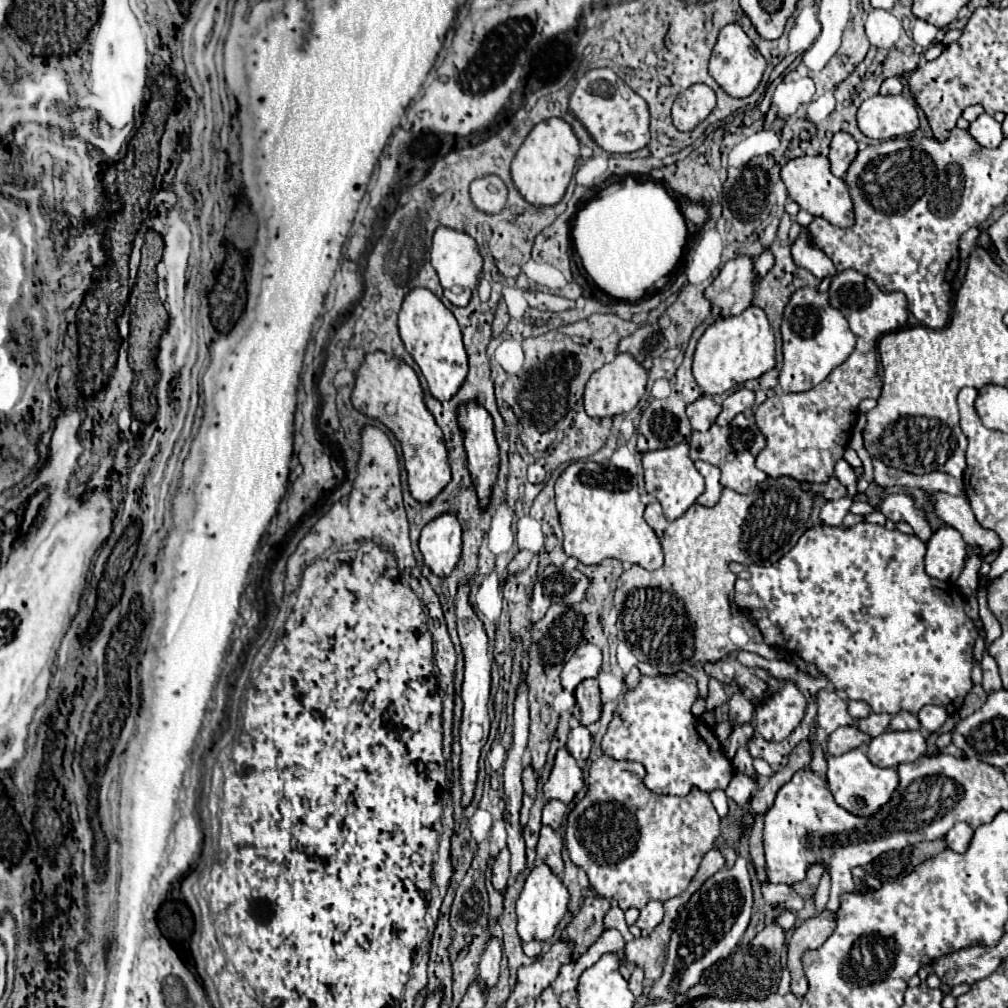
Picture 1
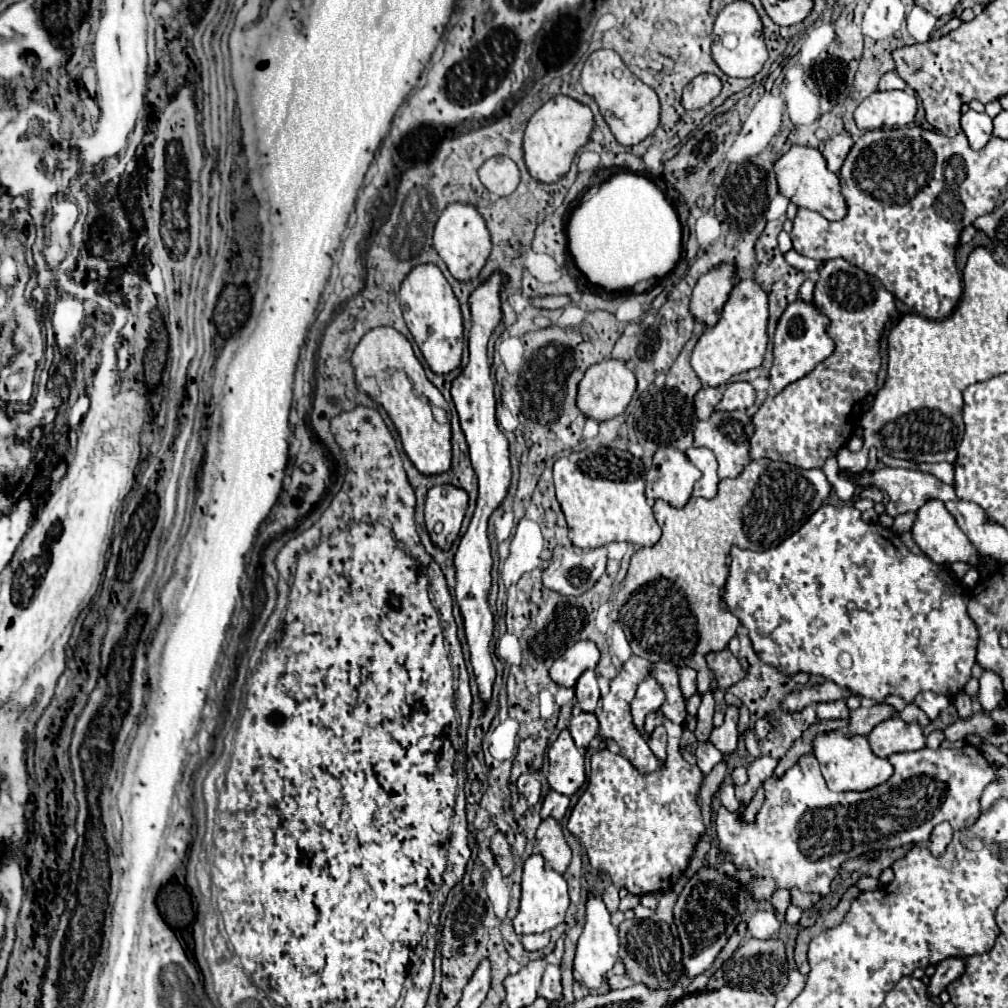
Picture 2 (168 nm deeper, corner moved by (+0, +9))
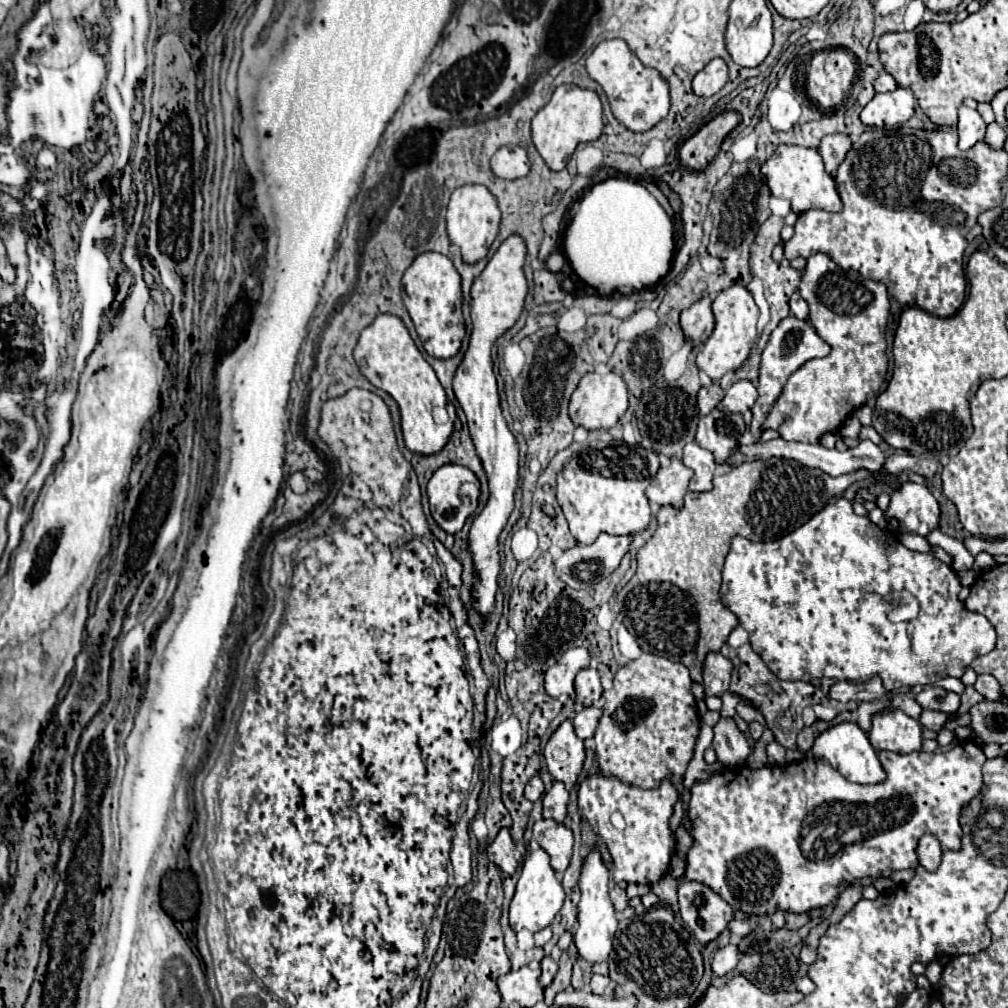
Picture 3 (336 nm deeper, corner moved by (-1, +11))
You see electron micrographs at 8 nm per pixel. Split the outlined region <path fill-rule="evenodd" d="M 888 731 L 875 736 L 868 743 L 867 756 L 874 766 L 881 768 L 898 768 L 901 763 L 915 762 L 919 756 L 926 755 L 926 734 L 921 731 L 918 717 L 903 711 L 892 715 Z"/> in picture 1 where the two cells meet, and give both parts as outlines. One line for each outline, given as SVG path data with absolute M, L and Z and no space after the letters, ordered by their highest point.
M903 711L892 715L888 730L892 731L920 731L921 723L918 717L910 712Z
M884 731L868 743L867 756L874 766L898 768L901 763L915 762L926 755L923 731Z

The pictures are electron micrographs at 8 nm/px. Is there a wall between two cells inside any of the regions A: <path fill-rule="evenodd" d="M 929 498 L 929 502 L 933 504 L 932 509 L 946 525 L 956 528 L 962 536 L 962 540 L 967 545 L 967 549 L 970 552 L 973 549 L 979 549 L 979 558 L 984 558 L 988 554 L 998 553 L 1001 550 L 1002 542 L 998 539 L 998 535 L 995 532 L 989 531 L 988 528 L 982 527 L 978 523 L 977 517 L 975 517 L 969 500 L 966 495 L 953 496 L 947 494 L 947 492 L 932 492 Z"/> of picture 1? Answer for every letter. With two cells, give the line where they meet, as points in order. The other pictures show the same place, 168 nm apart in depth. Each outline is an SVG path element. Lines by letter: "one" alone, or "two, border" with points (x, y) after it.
A: one

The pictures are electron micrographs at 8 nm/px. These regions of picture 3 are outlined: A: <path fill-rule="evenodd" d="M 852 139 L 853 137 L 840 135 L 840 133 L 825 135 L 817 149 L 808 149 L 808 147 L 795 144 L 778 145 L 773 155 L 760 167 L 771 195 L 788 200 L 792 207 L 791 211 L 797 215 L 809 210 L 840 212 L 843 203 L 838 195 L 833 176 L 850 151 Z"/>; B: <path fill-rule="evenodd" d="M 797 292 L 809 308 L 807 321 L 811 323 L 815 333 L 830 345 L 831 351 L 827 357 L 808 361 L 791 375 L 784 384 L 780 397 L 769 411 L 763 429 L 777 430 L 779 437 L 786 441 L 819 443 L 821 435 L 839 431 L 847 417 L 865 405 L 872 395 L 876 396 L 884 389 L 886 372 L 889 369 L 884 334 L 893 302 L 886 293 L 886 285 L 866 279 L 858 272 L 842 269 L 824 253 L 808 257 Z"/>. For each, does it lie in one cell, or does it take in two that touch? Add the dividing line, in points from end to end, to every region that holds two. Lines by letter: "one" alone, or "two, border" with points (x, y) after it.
A: two, border (817, 149), (825, 170), (833, 175)
B: one

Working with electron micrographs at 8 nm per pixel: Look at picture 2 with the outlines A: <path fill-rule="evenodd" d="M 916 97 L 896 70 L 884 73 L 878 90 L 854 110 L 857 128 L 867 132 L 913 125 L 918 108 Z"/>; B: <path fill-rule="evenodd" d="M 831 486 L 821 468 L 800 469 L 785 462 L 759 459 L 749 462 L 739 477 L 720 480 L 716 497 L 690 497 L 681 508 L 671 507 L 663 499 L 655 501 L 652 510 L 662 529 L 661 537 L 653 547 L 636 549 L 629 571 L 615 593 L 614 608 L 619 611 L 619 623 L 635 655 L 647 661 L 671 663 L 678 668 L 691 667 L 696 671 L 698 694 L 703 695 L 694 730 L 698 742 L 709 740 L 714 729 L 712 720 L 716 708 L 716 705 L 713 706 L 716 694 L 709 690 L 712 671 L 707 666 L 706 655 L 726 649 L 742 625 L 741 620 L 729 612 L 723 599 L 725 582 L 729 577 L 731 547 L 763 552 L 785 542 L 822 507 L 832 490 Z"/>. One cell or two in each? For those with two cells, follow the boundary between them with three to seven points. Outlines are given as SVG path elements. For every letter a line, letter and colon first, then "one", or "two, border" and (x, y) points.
A: two, border (908, 89), (893, 89), (878, 90)
B: one

